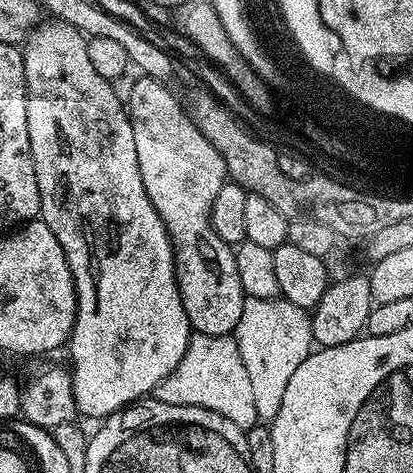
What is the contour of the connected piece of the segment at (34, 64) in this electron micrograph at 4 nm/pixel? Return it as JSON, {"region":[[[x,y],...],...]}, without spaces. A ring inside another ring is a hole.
{"region":[[[47,19],[35,26],[22,46],[23,62],[25,63],[25,83],[27,84],[27,118],[29,119],[29,143],[33,155],[33,167],[37,175],[36,190],[41,195],[38,212],[41,220],[57,235],[57,243],[65,251],[65,259],[71,268],[75,280],[75,294],[77,295],[77,311],[69,342],[71,349],[71,387],[75,396],[75,408],[87,417],[106,419],[126,405],[134,405],[136,401],[154,394],[155,388],[181,362],[186,347],[193,334],[192,318],[185,315],[185,307],[181,303],[181,291],[177,287],[175,278],[175,252],[167,234],[165,223],[161,215],[157,215],[157,207],[149,203],[149,195],[145,195],[145,183],[141,183],[141,167],[137,167],[137,146],[133,144],[133,127],[131,116],[125,108],[125,102],[117,99],[112,82],[106,81],[93,67],[87,50],[88,38],[72,25],[58,19]]]}

